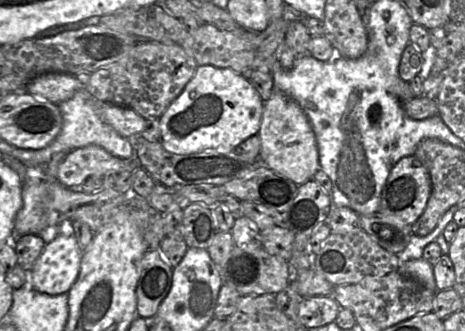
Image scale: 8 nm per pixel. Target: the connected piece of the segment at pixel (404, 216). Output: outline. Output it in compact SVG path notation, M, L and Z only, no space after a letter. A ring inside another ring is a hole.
M414 155L401 158L392 168L381 192L378 212L413 225L424 212L431 194L431 178Z

